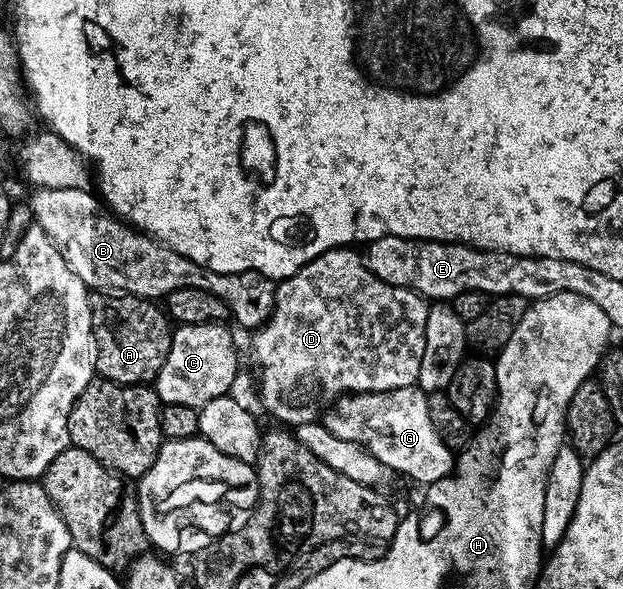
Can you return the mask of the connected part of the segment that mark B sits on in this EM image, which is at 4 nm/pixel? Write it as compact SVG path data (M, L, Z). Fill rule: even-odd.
M88 189L31 190L32 216L35 224L58 247L66 267L82 279L82 283L96 291L133 293L135 297L164 299L178 287L195 287L210 291L226 303L231 320L247 331L255 331L268 321L276 302L277 282L258 271L245 273L215 273L190 259L178 255L155 237L133 229L106 208L95 192Z

